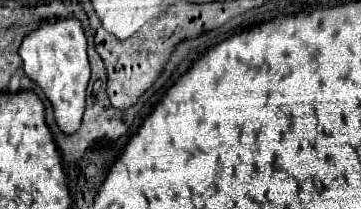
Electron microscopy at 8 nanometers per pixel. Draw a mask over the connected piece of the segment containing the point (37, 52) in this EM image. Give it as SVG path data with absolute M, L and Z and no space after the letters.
M54 20L46 22L38 30L30 32L22 46L20 56L24 60L26 76L36 82L52 104L54 120L64 134L74 134L84 116L86 88L90 82L90 64L86 56L86 36L78 20Z

